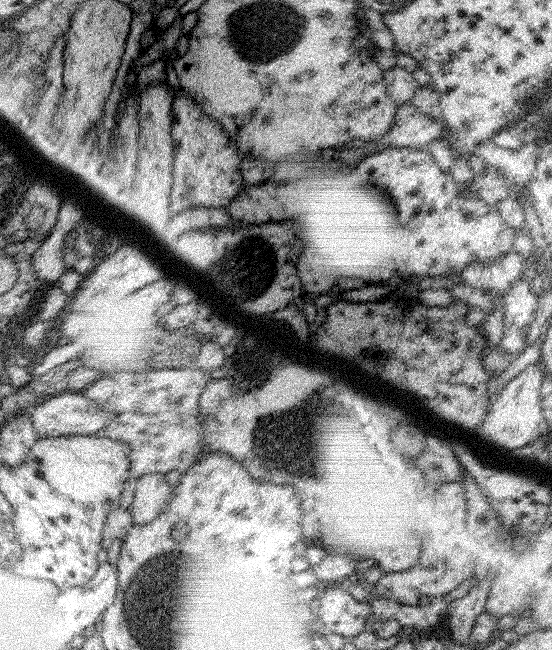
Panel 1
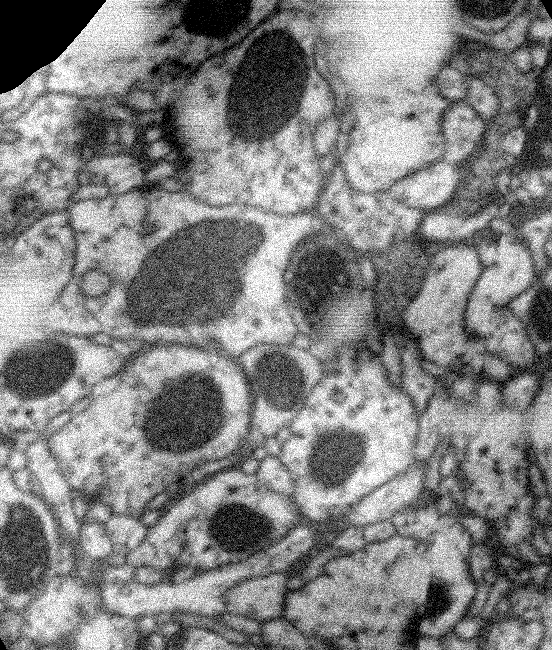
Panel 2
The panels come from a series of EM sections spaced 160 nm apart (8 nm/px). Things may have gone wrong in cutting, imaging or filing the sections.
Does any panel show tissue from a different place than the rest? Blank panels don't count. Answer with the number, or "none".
none

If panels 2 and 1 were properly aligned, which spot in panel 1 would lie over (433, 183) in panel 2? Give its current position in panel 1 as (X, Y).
(52, 417)

